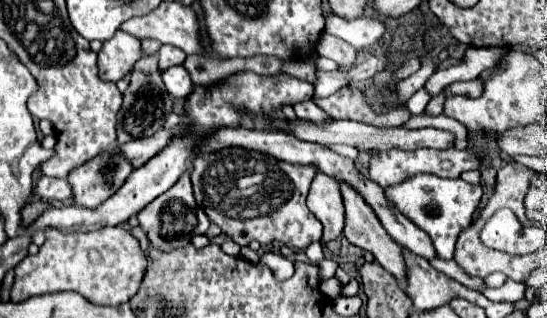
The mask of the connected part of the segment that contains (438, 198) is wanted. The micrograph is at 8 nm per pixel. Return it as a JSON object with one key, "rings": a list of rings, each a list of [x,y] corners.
{"rings":[[[416,175],[416,179],[408,179],[406,183],[394,185],[386,189],[386,197],[390,203],[404,213],[410,221],[414,221],[420,229],[424,229],[436,249],[436,257],[440,259],[452,259],[454,257],[454,245],[458,235],[470,227],[474,213],[480,209],[480,197],[482,187],[470,185],[462,179],[442,179],[434,175]]]}

